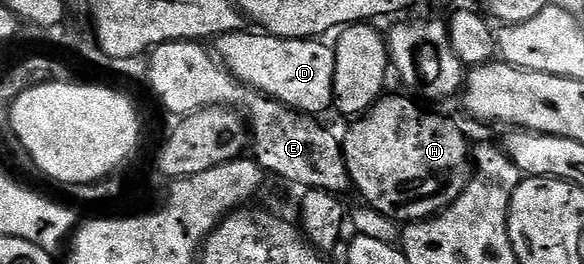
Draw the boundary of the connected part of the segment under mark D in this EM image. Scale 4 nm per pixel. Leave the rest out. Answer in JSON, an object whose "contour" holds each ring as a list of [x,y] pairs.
{"contour":[[[249,31],[232,32],[217,37],[215,41],[220,63],[238,84],[306,114],[318,114],[333,108],[335,54],[330,45],[324,44],[324,39],[288,40]]]}

